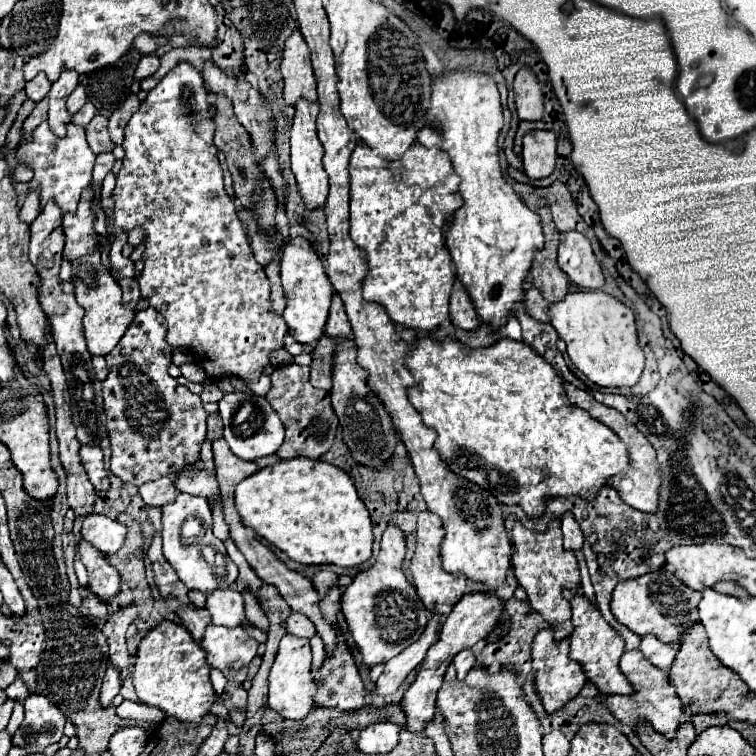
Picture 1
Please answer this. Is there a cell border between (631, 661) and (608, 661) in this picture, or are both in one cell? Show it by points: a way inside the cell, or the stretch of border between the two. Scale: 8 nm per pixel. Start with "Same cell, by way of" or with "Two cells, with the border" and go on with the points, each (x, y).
Two cells, with the border (602, 697), (609, 695), (632, 695), (634, 693), (633, 684), (620, 670), (619, 663), (625, 651)

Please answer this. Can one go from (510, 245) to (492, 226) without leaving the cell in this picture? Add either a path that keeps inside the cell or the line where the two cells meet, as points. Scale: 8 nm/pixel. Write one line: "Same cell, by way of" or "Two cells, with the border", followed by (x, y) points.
Same cell, by way of (500, 236)

